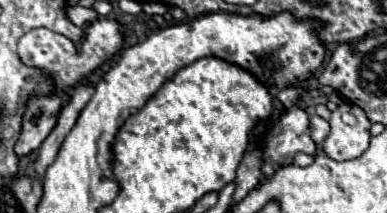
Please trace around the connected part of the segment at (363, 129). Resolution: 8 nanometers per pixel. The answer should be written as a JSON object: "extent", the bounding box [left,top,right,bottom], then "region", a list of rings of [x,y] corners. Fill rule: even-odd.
{"extent":[321,106,371,160],"region":[[[359,106],[337,108],[333,112],[329,124],[331,124],[331,132],[321,146],[327,156],[331,156],[333,160],[353,160],[367,150],[369,138],[371,138],[369,136],[371,122]],[[345,112],[355,116],[353,124],[345,122],[345,118],[343,118]]]}

